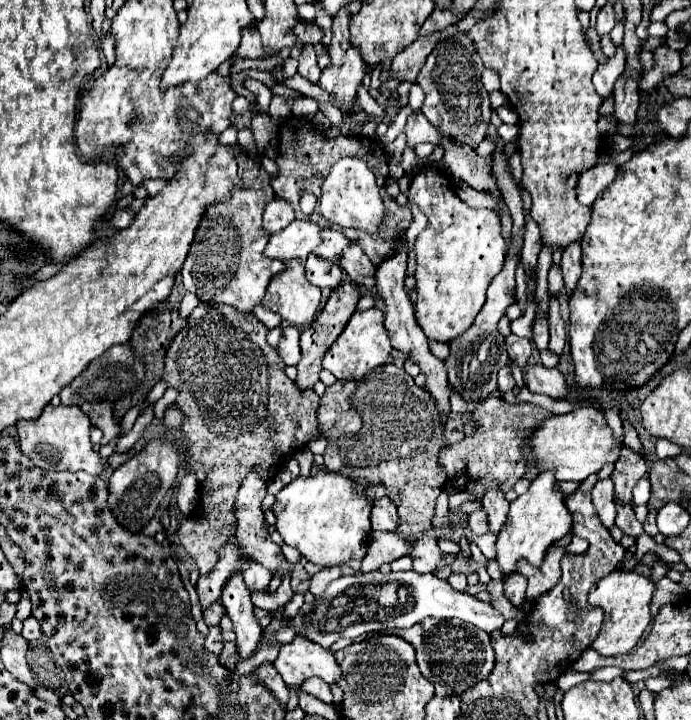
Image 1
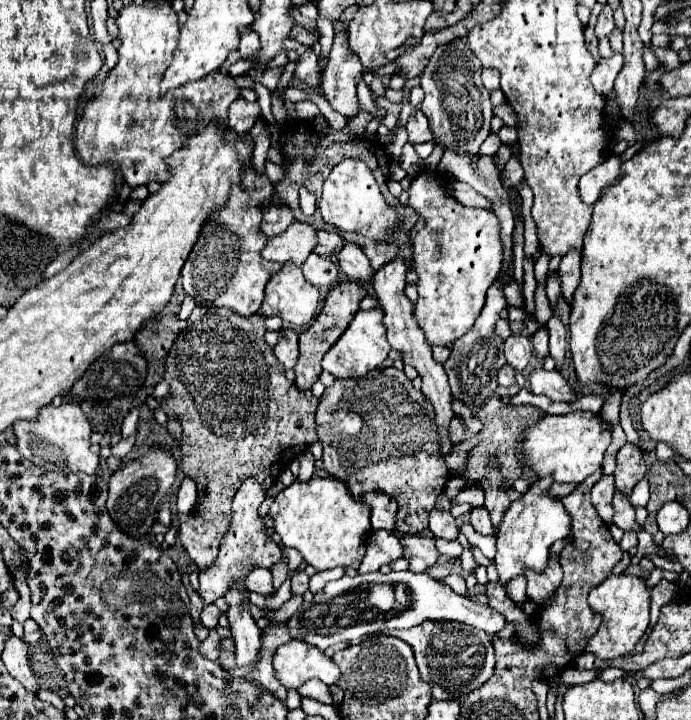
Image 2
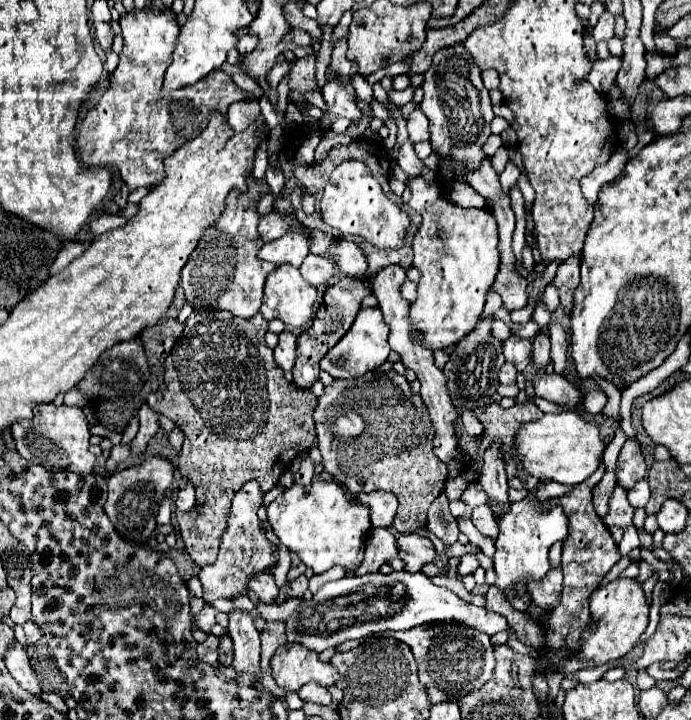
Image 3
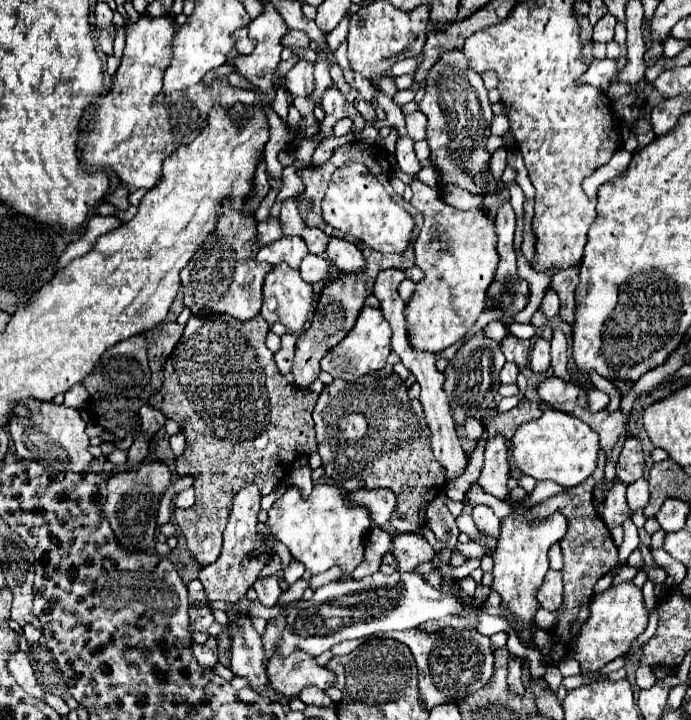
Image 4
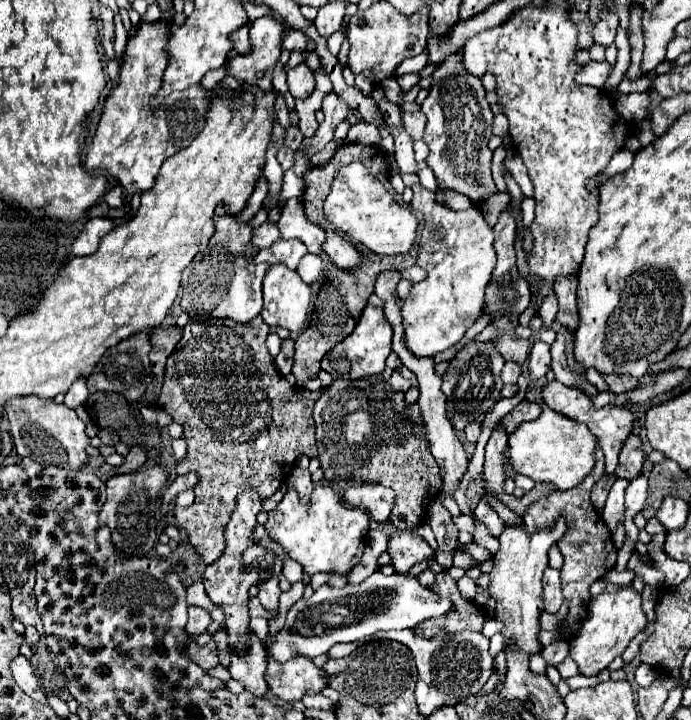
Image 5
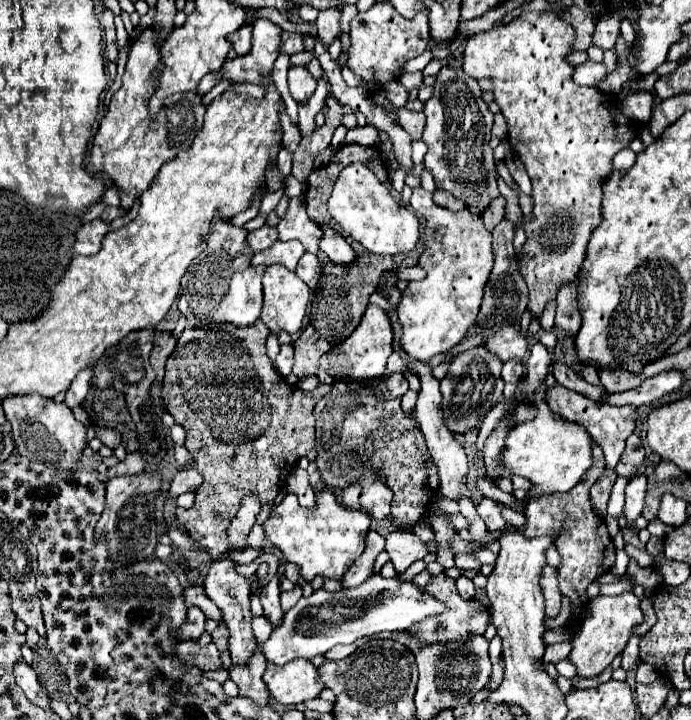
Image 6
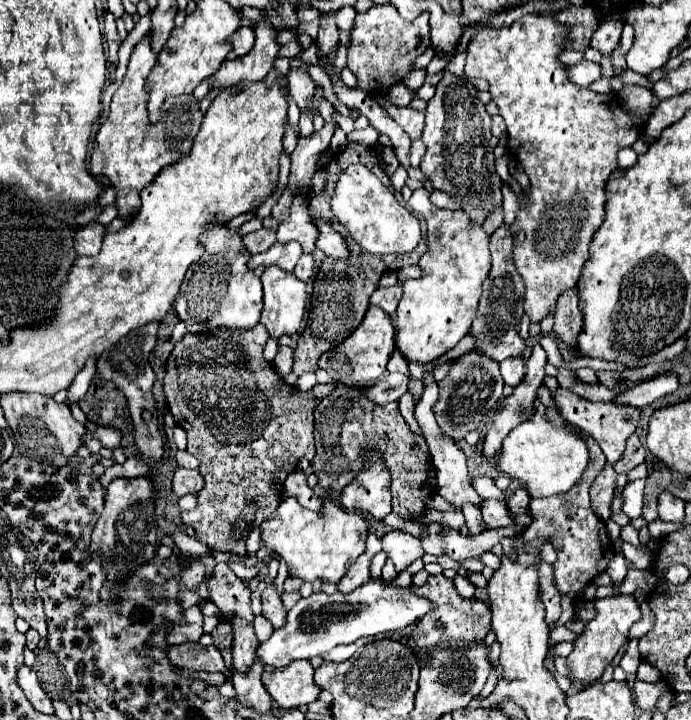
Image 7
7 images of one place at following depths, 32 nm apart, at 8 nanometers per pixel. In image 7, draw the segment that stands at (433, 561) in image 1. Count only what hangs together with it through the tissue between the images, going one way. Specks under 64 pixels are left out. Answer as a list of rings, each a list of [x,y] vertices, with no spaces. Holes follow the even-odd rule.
[[[392,530],[388,534],[384,534],[384,552],[390,556],[390,560],[396,566],[396,572],[406,570],[414,560],[424,556],[424,548],[420,544],[420,538],[400,532],[400,530]]]

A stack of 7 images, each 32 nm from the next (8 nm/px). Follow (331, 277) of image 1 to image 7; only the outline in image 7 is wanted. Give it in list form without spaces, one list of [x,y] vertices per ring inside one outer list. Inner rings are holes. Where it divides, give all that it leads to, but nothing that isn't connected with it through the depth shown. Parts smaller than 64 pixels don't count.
[[[302,254],[296,268],[294,268],[294,274],[300,278],[300,280],[312,280],[314,274],[316,274],[316,260],[312,254]]]

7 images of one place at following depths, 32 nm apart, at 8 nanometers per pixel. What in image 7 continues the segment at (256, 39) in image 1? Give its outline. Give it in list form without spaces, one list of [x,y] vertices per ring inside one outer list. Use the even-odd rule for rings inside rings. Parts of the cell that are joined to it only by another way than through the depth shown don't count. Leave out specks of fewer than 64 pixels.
[[[242,26],[242,28],[238,28],[238,30],[228,38],[228,42],[232,44],[236,56],[244,56],[244,54],[252,48],[252,30],[246,28],[246,26]]]

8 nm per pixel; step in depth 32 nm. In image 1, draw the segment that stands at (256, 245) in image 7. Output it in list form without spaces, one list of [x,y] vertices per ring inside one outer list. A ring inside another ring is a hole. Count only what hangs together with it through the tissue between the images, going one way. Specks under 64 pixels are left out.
[[[276,196],[264,208],[264,228],[268,228],[270,234],[288,226],[292,220],[294,220],[294,206],[284,198]]]

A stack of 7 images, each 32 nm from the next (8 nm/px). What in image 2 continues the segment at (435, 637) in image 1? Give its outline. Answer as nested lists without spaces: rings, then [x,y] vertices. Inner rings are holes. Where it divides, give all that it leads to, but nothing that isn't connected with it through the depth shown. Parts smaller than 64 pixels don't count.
[[[426,620],[410,630],[396,630],[394,636],[414,648],[420,676],[424,682],[432,684],[432,696],[436,700],[460,698],[462,694],[484,684],[494,672],[492,636],[456,620]]]

